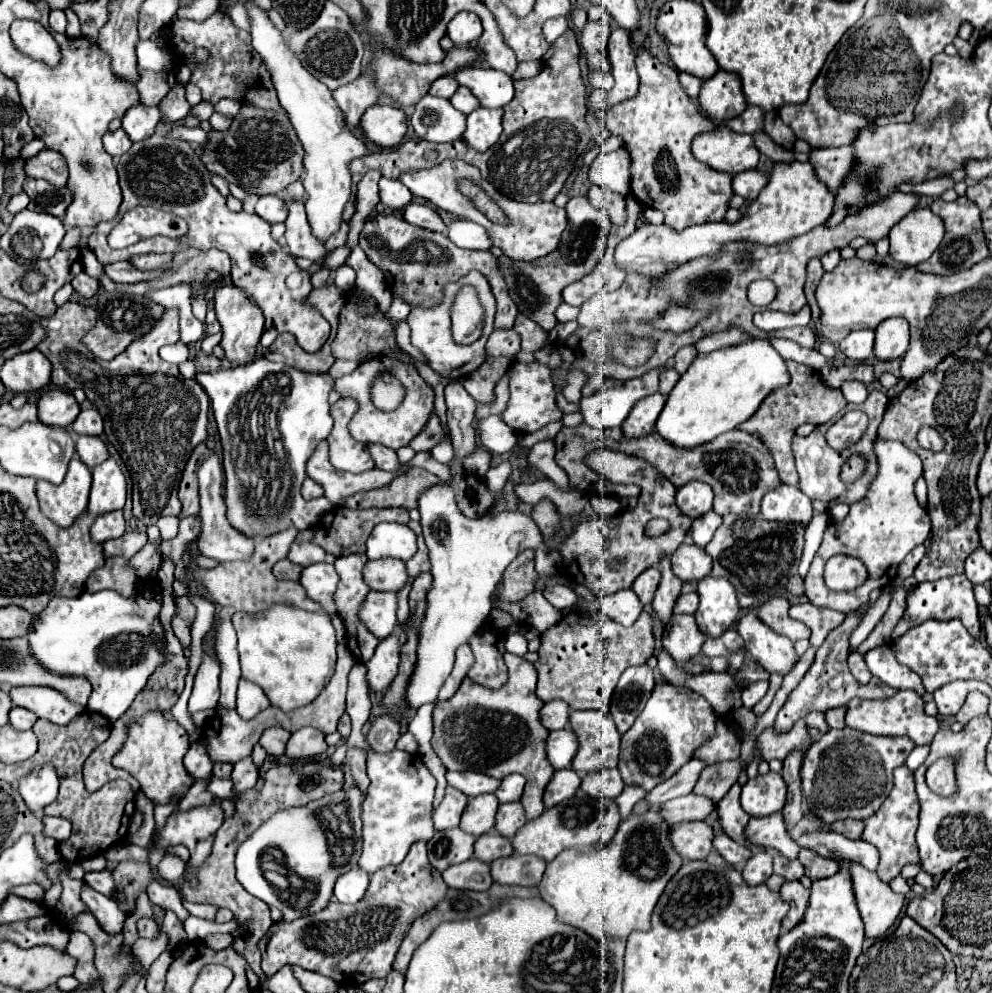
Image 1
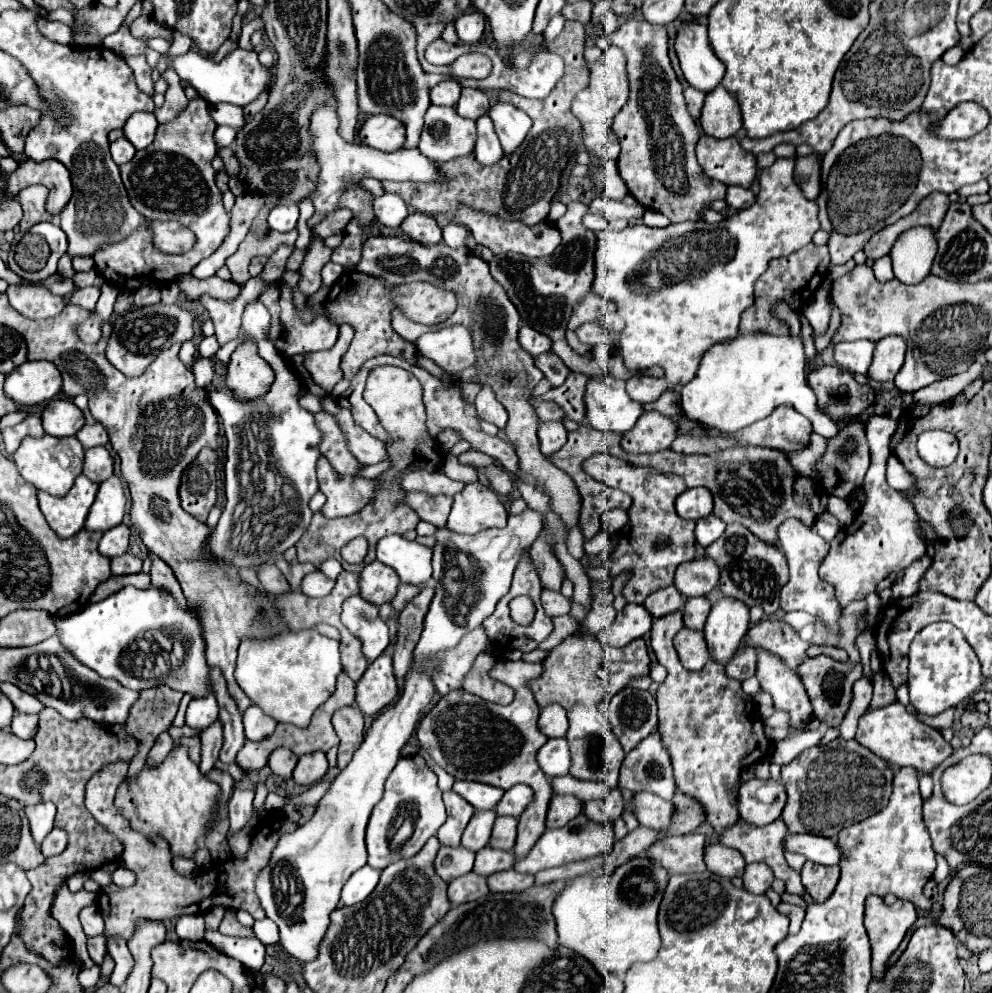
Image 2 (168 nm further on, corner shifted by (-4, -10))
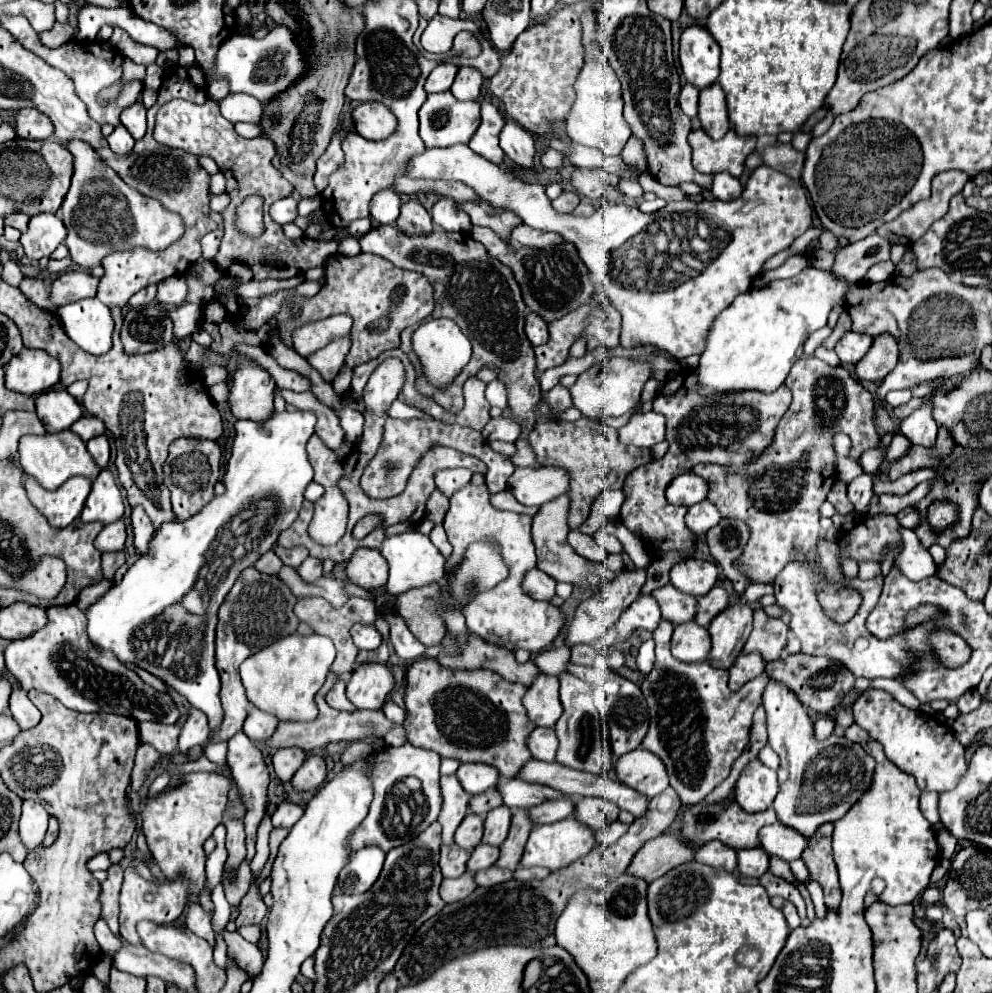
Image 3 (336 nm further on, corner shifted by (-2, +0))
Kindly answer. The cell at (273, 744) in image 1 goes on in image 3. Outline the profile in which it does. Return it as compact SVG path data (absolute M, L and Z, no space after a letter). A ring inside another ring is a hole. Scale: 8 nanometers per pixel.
M280 748L280 750L276 750L276 754L272 756L276 776L282 782L292 780L294 772L302 766L304 758L306 758L306 752L302 748Z

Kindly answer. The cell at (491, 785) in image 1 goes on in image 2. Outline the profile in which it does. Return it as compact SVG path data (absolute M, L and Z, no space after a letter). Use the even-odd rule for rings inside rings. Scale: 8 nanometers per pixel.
M458 780L454 782L454 790L468 800L476 810L492 810L500 798L504 796L504 790L490 786L490 784L480 784L480 782L470 782L470 780Z

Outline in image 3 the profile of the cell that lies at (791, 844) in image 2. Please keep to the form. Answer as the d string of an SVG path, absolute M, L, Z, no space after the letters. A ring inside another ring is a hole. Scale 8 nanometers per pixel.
M776 822L760 830L760 842L768 854L790 862L790 860L800 858L802 850L806 848L808 838L796 832L794 828L784 826L782 822Z

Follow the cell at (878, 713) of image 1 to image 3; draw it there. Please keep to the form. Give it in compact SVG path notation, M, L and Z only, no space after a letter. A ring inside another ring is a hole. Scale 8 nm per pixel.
M868 688L852 704L854 722L864 728L872 740L880 742L884 754L904 772L912 774L922 790L952 790L958 778L966 772L964 746L956 740L954 732L936 720L932 714L910 710L902 706L890 692Z

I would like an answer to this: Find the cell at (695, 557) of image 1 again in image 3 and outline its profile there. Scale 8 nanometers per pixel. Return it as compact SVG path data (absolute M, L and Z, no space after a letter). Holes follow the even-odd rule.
M686 558L672 566L670 570L670 582L692 596L706 594L718 578L718 566L712 560L700 560L700 558Z

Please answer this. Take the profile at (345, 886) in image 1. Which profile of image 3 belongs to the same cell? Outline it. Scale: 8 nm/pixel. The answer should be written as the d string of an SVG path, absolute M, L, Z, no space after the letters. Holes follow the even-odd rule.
M368 846L356 850L354 858L342 868L338 886L344 894L362 894L366 892L378 878L386 854L376 846Z

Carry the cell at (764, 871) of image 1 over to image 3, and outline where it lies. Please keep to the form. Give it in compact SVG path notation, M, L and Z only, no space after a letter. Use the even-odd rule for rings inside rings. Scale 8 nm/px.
M760 848L740 850L738 852L738 872L742 876L760 878L762 874L768 872L768 860L770 860L770 856Z

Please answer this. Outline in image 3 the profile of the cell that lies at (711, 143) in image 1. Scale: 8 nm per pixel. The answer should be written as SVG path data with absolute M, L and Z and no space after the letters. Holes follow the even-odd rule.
M732 128L720 140L712 140L704 130L692 130L688 142L692 146L692 164L698 172L730 172L736 178L744 172L748 154L756 150L754 136L740 136Z

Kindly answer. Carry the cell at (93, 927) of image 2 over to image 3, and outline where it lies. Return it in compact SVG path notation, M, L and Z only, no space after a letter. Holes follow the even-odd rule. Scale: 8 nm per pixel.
M98 920L98 922L94 924L94 934L96 934L96 940L98 940L100 948L102 948L104 954L108 954L108 956L114 956L114 950L118 950L118 946L122 946L122 940L116 938L102 920Z

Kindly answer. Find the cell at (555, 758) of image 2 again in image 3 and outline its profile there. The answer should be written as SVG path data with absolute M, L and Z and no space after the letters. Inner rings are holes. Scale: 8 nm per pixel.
M536 728L528 738L528 748L536 760L552 762L558 750L558 736L554 728Z

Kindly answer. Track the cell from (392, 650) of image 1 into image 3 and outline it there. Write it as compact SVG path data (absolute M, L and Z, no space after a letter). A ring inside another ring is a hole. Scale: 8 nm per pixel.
M386 662L360 664L348 682L348 698L358 710L380 710L394 688L394 672Z

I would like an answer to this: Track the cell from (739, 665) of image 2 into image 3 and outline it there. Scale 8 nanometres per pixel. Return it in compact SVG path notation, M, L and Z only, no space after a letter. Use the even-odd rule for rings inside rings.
M740 654L736 658L736 662L732 664L732 668L728 670L730 674L730 688L738 690L738 686L746 684L748 680L760 676L766 668L766 662L762 660L760 654Z

